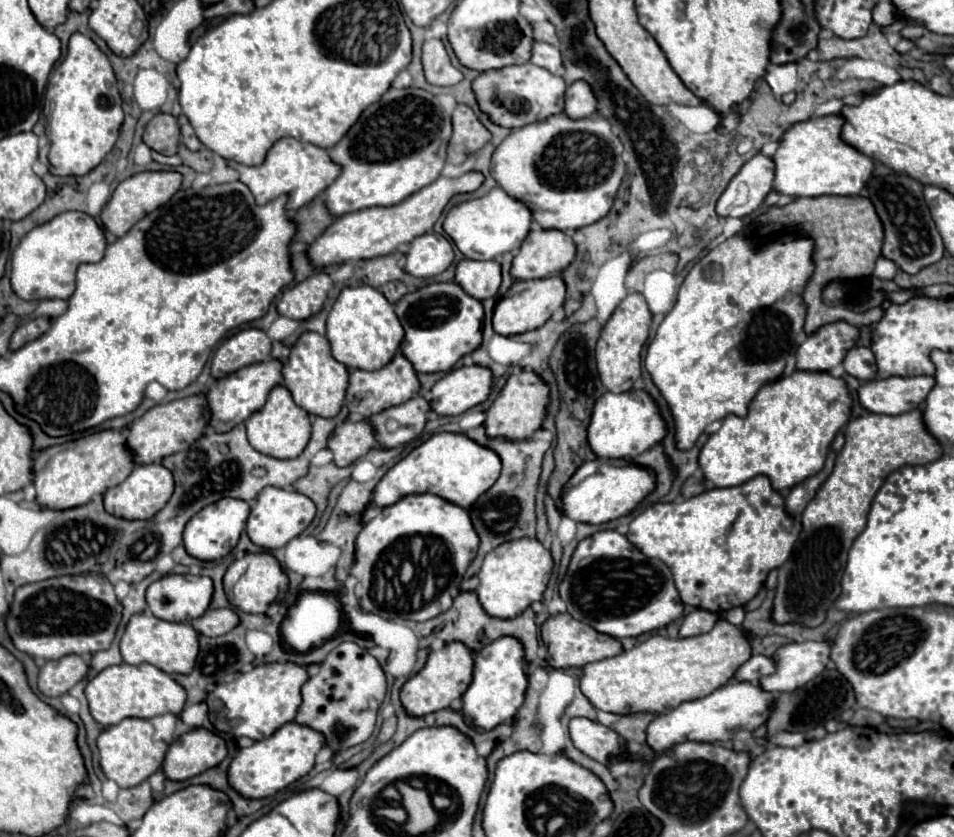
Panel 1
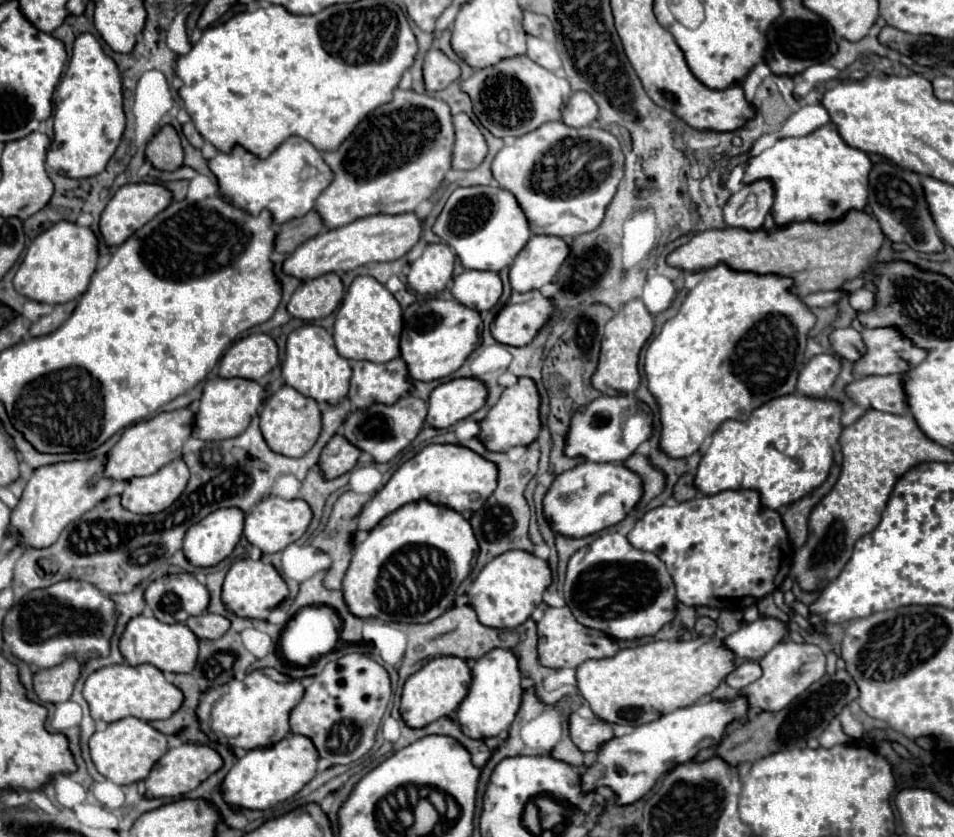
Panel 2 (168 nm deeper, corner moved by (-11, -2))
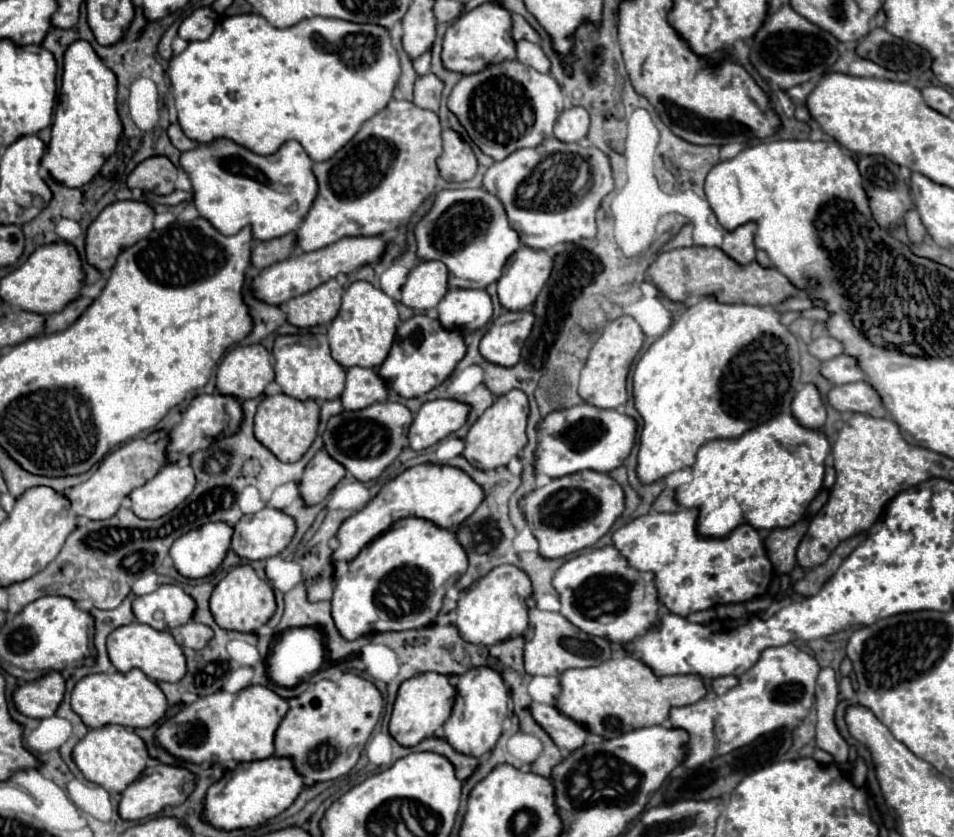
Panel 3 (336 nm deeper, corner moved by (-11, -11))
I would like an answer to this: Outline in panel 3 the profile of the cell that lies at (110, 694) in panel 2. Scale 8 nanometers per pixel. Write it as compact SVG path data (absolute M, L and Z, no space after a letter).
M141 670L131 672L105 672L89 674L81 678L71 692L71 708L83 720L87 728L99 728L107 724L121 724L129 728L147 728L163 718L167 710L165 694L149 680Z

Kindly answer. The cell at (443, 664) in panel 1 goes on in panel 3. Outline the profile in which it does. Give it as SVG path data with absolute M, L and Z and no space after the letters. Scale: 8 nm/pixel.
M419 674L405 680L399 686L393 712L389 718L389 734L405 748L417 746L421 740L433 736L433 732L443 726L447 714L451 714L451 702L455 702L455 686L443 674Z

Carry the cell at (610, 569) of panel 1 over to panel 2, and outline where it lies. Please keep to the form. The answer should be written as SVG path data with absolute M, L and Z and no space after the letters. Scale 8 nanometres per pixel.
M607 533L593 539L589 545L579 549L579 553L571 555L565 579L565 601L575 619L581 625L591 629L599 629L615 639L639 639L639 637L653 637L663 625L671 623L677 613L677 597L675 597L675 583L669 575L665 563L655 553L645 553L635 549L625 535L621 533Z

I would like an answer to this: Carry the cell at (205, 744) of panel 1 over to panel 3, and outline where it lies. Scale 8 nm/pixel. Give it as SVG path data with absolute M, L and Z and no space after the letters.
M151 764L147 766L141 776L131 782L123 792L119 800L119 816L123 820L141 820L147 816L153 816L161 812L165 806L179 806L185 802L185 798L193 792L193 774L179 766L167 766L167 764Z

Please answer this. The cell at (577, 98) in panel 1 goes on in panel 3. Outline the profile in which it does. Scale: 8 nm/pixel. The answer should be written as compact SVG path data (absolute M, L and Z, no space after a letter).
M569 108L557 118L553 136L561 142L579 142L587 136L589 130L589 112L585 108Z

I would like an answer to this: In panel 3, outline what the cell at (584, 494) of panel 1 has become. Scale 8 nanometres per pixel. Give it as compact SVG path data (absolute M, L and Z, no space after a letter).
M583 470L551 480L547 486L525 494L519 500L519 508L539 542L539 556L563 558L593 546L603 534L609 532L615 518L623 512L623 490L609 474Z

